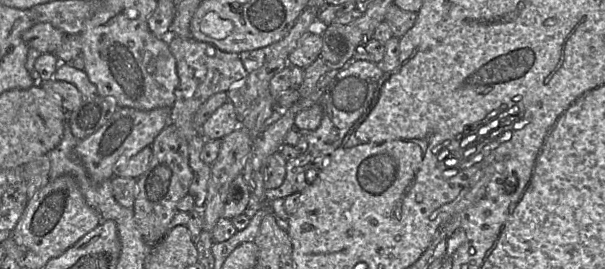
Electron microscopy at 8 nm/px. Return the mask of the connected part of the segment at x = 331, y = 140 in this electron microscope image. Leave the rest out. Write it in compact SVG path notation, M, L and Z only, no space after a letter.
M365 60L351 61L347 66L341 69L327 86L324 94L319 100L322 107L322 120L316 130L300 130L300 135L305 135L308 141L307 151L293 160L286 162L286 175L282 185L276 189L265 190L264 198L250 194L248 204L244 213L251 219L260 209L269 206L269 202L275 199L285 198L293 193L302 192L307 186L306 172L309 169L316 169L324 165L326 159L341 145L344 137L361 117L369 106L377 84L384 72L376 63Z

